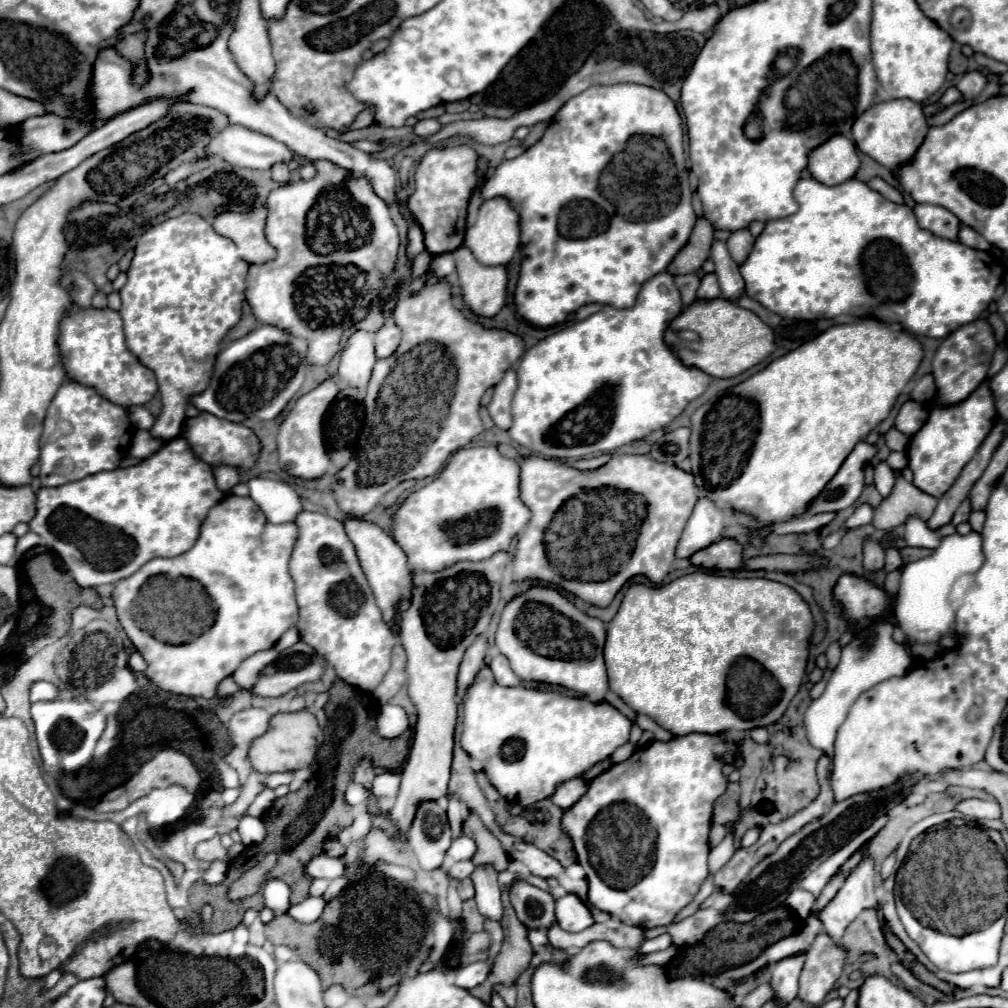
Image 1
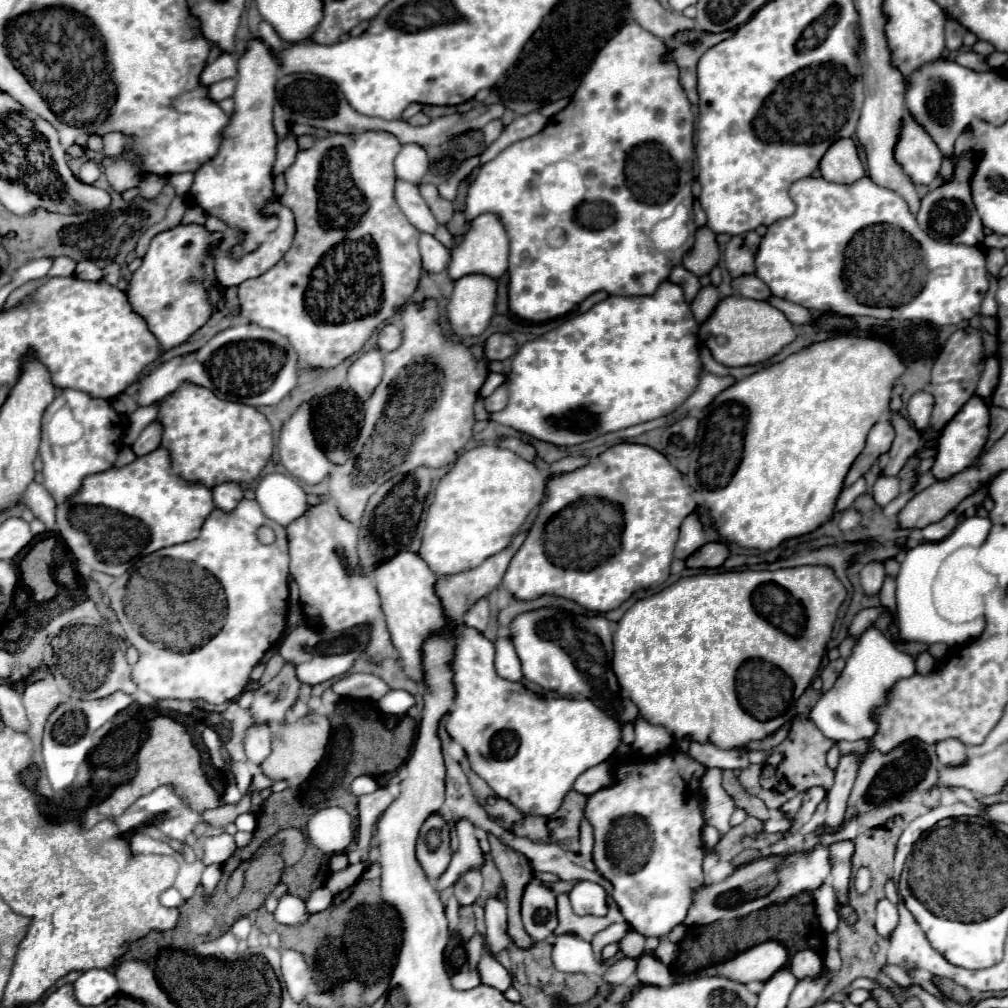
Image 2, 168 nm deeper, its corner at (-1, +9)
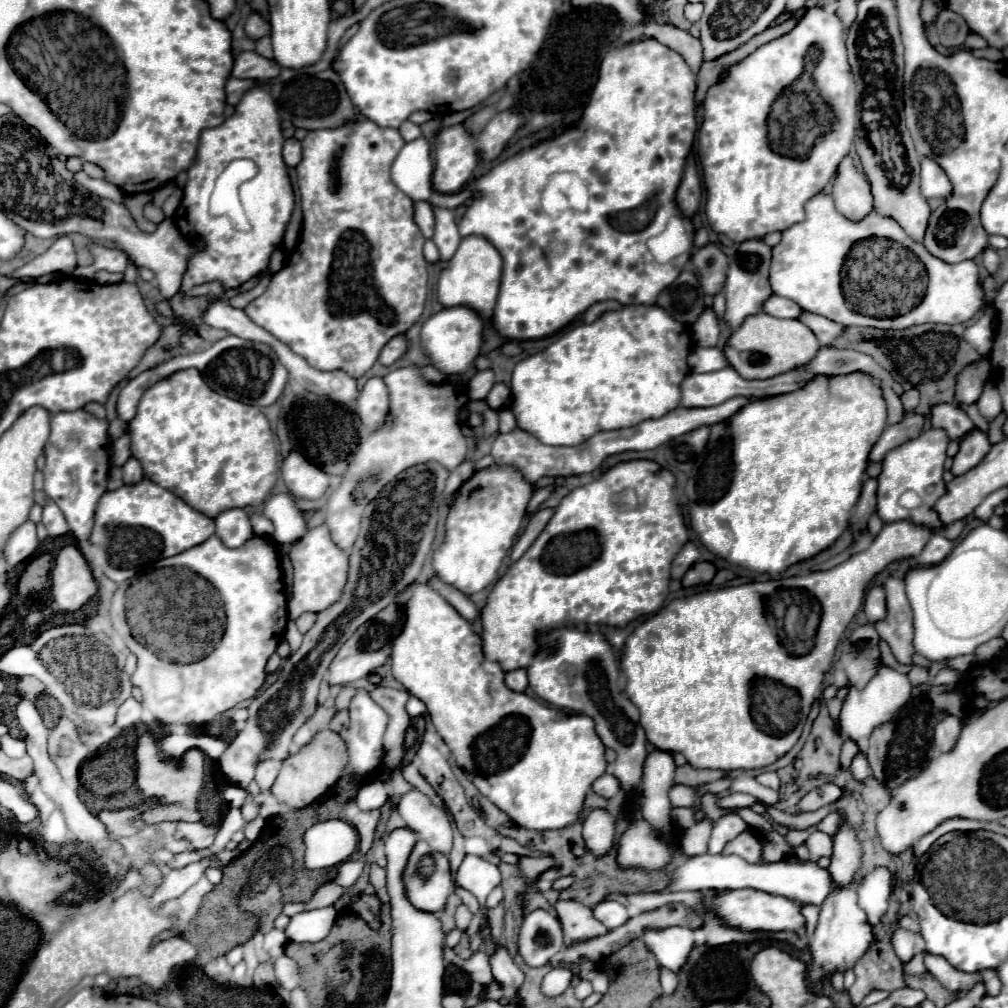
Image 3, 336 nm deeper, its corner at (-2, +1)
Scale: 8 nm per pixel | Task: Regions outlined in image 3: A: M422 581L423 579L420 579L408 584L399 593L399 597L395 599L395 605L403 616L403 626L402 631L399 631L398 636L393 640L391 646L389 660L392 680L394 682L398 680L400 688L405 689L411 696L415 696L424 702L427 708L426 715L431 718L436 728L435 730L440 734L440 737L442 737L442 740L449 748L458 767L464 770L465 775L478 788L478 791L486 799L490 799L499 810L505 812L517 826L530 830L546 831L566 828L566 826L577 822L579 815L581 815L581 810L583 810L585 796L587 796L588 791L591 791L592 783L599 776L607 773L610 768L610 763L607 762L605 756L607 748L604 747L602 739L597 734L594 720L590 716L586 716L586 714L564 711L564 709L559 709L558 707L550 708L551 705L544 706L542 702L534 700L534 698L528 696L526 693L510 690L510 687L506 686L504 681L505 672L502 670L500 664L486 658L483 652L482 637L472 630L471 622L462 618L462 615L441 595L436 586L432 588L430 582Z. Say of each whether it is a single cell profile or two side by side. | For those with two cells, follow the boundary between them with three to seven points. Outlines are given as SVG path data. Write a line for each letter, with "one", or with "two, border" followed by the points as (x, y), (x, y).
A: one

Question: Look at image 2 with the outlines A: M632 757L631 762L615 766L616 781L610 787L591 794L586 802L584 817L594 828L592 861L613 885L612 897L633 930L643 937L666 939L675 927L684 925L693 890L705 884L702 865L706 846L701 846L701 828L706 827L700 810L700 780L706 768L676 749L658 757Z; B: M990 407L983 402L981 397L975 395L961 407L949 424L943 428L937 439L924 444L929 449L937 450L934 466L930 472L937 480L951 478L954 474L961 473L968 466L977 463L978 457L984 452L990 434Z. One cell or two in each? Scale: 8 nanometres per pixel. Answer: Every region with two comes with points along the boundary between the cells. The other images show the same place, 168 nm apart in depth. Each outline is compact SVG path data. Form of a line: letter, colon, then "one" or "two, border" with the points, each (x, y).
A: one
B: one

